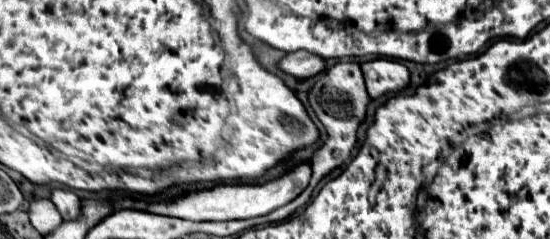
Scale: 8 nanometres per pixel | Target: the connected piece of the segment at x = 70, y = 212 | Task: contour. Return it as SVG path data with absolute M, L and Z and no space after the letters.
M57 188L51 192L51 200L57 206L57 210L61 212L63 220L75 220L81 212L81 200L77 198L77 194L69 188Z

